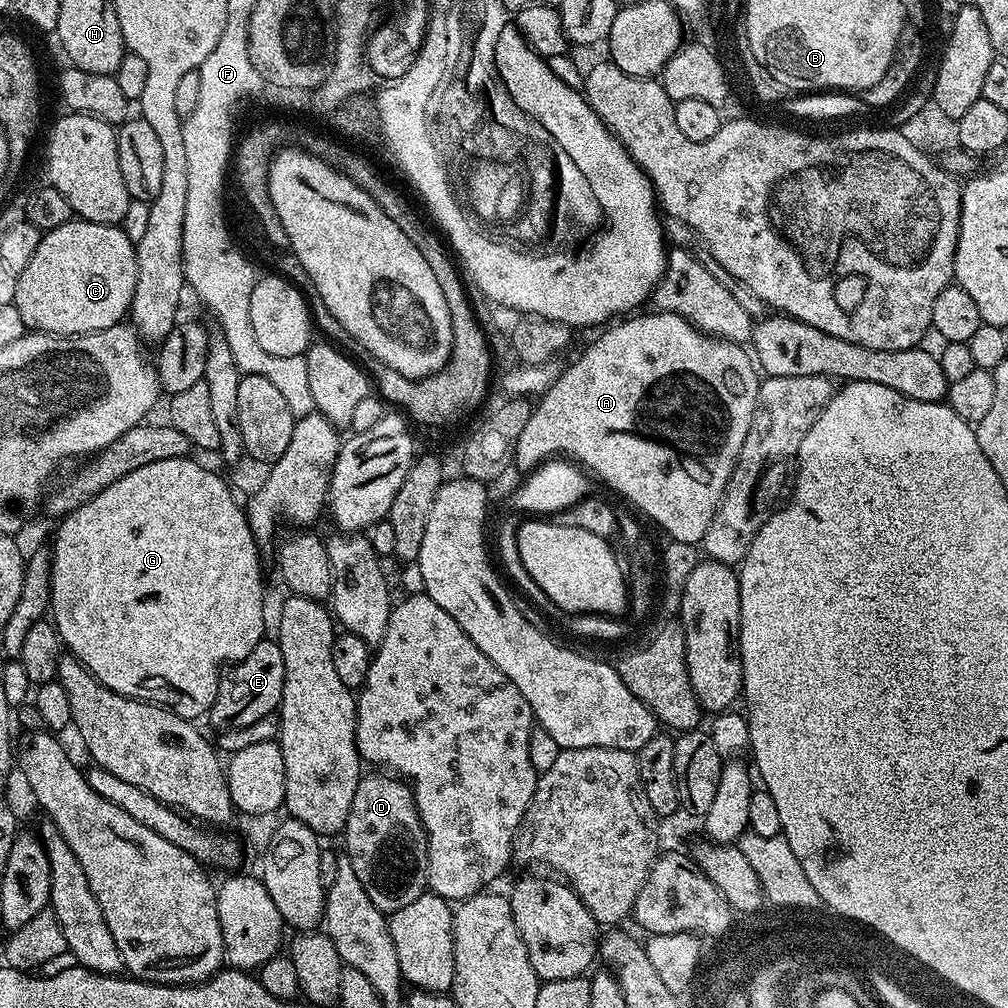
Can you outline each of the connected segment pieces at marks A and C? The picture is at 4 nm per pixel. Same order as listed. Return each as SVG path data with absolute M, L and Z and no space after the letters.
M659 310L652 312L646 316L632 314L605 327L601 331L605 332L565 372L563 369L557 375L555 382L535 401L530 414L530 422L526 422L522 434L518 434L514 464L515 467L517 464L520 468L526 468L525 470L533 470L553 458L559 456L567 458L587 469L596 480L597 478L605 480L618 495L625 496L633 504L631 507L637 513L645 512L662 531L669 532L673 541L696 546L703 541L706 530L718 510L722 494L726 490L734 466L738 462L742 442L746 442L746 434L750 430L750 422L754 418L754 406L758 398L761 377L758 375L757 365L754 363L749 349L744 344L736 344L732 340L722 340L718 336L709 336L708 333L701 332L700 329L693 326L686 318L673 312Z
M73 218L57 229L45 231L38 242L38 250L34 250L34 258L30 258L26 270L16 278L16 299L14 301L18 314L22 314L25 329L33 332L49 332L52 336L85 336L87 332L106 330L110 326L121 323L129 315L134 286L136 285L136 246L133 237L123 232L123 227L114 224L95 224L89 220Z

